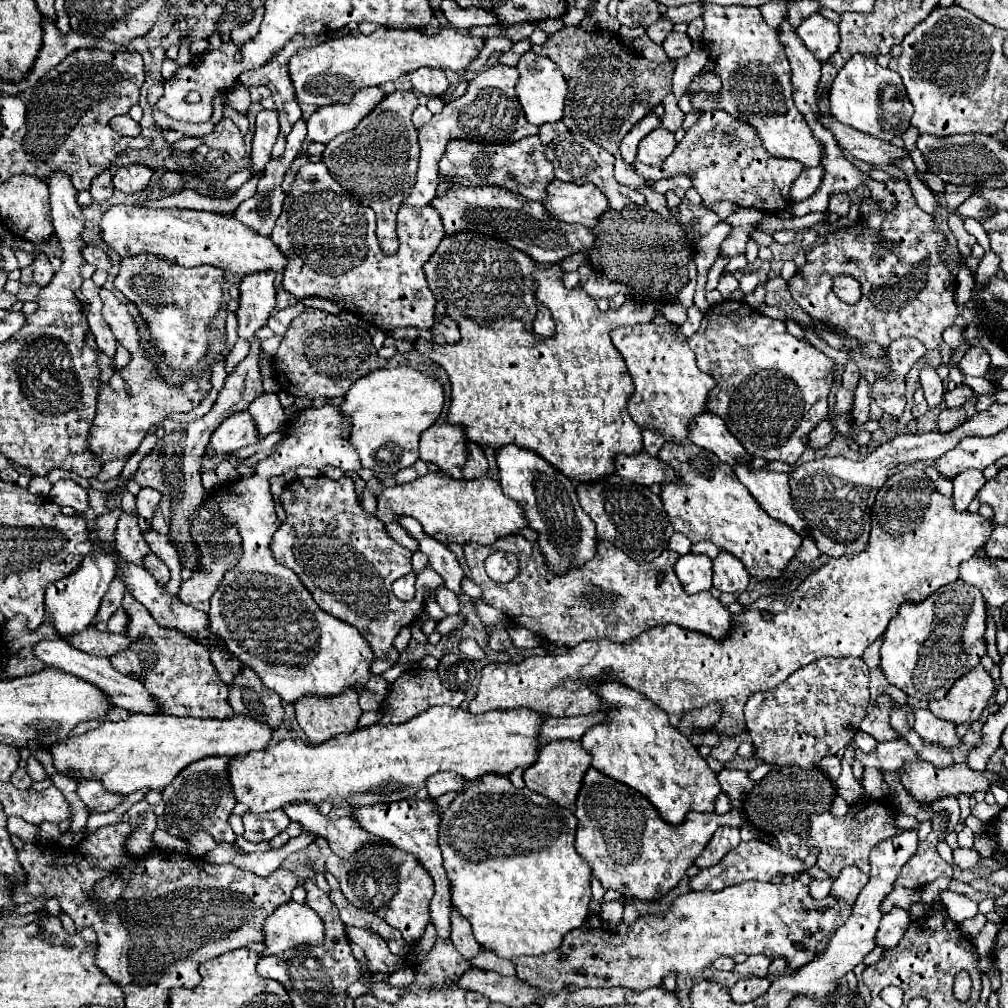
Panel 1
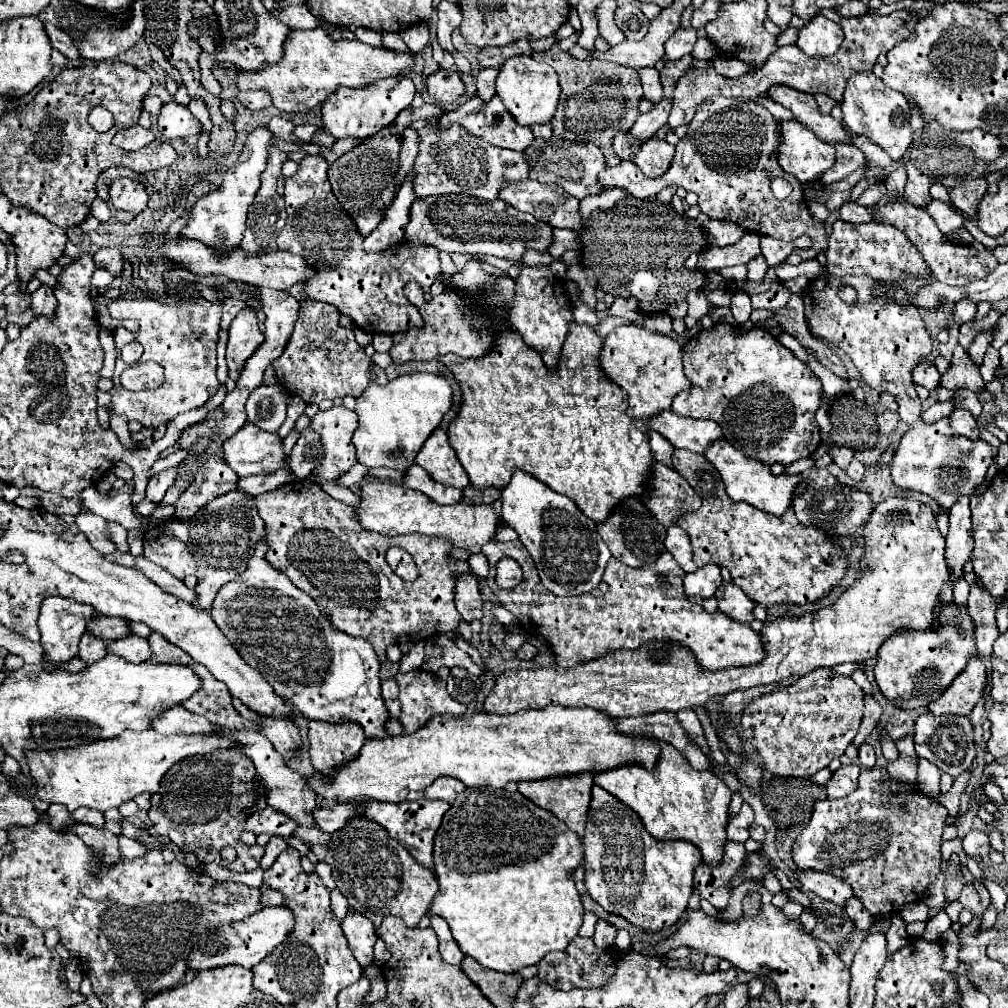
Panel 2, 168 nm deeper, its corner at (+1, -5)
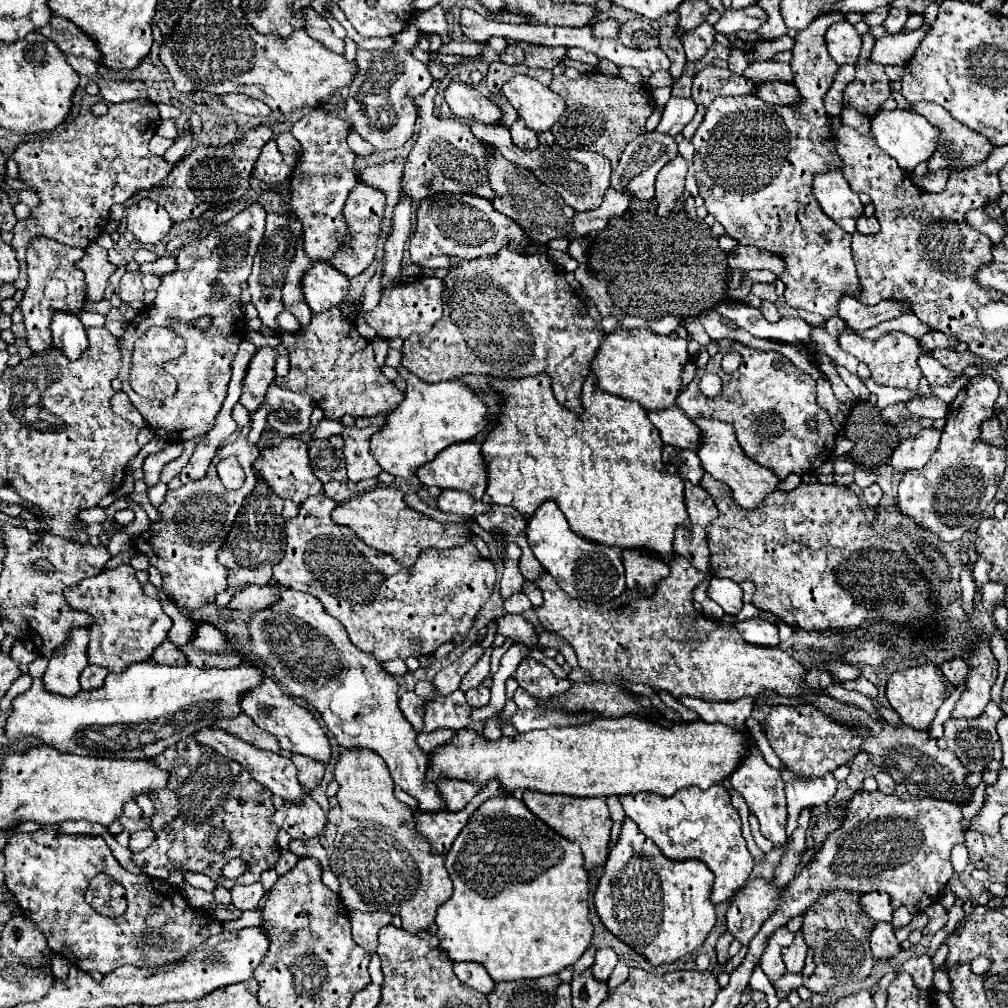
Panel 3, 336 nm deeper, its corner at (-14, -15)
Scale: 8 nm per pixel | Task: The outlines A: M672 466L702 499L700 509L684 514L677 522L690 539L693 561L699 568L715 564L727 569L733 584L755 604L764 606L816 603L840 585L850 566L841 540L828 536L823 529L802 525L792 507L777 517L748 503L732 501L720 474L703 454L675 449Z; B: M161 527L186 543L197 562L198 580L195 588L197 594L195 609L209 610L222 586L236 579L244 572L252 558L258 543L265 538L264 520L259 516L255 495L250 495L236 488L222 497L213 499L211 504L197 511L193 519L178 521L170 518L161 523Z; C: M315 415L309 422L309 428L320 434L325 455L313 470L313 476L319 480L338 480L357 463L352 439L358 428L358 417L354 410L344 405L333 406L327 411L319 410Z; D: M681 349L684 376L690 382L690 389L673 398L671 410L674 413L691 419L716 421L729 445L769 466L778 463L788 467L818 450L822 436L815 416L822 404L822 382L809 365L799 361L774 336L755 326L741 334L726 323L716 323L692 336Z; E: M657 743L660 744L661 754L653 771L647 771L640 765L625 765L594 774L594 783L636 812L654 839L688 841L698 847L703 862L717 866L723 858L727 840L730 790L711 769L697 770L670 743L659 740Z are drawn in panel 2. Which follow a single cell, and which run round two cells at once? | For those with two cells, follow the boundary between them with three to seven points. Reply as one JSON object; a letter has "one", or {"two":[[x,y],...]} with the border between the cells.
{"A":"one","B":"one","C":"one","D":"one","E":"one"}

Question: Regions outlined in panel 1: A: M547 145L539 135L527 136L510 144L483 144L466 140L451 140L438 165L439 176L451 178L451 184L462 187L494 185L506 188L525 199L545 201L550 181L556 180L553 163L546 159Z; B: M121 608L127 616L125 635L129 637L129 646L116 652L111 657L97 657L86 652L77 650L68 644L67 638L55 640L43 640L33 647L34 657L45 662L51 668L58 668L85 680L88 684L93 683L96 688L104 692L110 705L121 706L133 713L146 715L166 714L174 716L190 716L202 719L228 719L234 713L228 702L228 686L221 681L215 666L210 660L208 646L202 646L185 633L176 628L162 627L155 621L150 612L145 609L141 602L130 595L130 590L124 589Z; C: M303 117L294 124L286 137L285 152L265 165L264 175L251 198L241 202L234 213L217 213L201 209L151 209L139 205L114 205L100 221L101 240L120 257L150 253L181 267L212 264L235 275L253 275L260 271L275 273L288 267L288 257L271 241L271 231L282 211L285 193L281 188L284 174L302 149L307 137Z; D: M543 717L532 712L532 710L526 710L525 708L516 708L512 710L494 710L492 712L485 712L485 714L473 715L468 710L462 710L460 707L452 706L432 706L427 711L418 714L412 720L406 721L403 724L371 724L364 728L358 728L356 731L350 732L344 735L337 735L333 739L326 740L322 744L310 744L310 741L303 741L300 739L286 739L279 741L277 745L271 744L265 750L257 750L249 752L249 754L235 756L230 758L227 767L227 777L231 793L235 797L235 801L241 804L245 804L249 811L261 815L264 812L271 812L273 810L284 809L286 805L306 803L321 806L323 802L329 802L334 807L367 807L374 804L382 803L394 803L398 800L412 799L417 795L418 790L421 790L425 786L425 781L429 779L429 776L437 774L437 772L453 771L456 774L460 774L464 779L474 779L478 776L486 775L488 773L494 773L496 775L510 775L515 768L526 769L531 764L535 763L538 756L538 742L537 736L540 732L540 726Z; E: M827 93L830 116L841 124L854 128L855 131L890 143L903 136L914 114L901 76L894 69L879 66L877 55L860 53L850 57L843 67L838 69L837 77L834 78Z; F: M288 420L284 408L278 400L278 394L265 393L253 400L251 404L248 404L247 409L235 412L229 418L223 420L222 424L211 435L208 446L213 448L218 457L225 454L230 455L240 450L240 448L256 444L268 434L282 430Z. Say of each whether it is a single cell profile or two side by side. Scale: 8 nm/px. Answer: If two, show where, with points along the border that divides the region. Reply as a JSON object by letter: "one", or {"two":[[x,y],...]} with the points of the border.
{"A":"one","B":{"two":[[108,657],[108,661],[119,671],[135,677],[140,682],[155,702],[156,712]]},"C":{"two":[[234,213],[239,220],[251,229],[269,237]]},"D":"one","E":"one","F":{"two":[[246,409],[252,417],[256,434],[260,438]]}}

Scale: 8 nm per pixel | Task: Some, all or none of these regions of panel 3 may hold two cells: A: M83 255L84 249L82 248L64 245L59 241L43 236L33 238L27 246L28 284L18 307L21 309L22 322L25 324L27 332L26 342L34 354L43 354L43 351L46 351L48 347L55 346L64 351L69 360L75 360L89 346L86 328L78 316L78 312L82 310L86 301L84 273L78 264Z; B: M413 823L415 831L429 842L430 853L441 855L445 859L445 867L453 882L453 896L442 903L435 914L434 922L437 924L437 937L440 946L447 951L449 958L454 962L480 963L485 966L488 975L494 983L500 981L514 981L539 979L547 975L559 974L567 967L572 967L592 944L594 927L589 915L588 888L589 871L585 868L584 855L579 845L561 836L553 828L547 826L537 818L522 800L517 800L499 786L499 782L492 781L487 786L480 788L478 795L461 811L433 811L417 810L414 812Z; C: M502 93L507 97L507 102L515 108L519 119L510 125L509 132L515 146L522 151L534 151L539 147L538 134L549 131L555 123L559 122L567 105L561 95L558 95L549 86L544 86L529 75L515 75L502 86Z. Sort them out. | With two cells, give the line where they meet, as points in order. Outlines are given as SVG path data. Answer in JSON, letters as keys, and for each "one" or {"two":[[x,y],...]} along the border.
{"A":{"two":[[77,314],[58,309],[51,316],[49,328],[52,345]]},"B":{"two":[[508,795],[492,796],[481,802],[468,817],[444,856]]},"C":{"two":[[519,118],[529,128],[538,133]]}}

